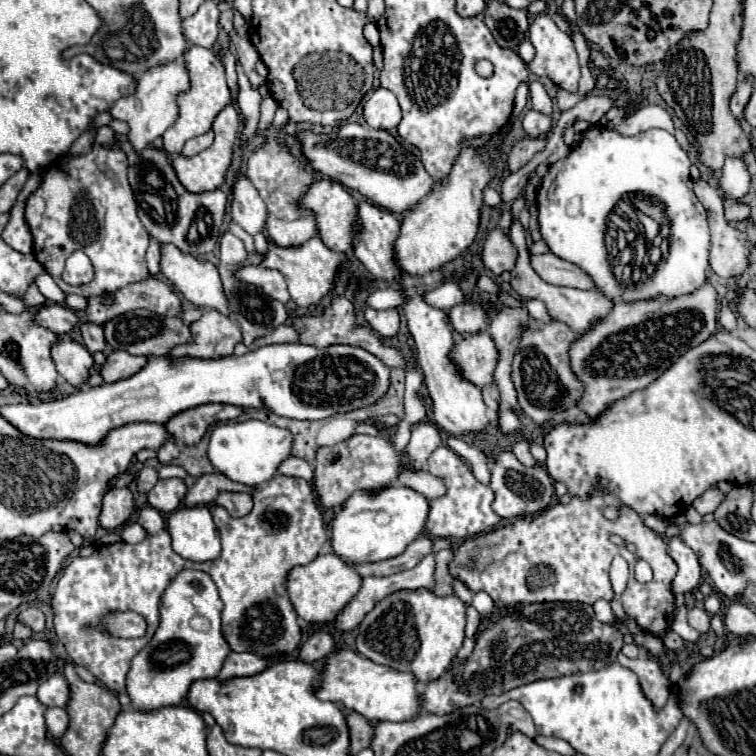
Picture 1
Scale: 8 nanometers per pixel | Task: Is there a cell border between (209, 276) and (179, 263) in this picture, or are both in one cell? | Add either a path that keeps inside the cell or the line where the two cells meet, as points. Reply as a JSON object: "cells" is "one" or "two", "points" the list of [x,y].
{"cells":"one","points":[[193,278]]}

